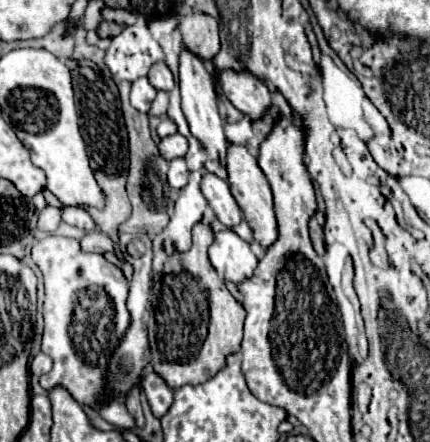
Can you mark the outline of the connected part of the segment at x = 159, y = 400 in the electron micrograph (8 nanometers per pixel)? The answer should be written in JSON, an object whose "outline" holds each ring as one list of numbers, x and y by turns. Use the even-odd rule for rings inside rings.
{"outline":[[147,372,141,386,149,400,153,416,163,418,167,414,169,406,173,404,173,390,169,386,165,386,165,380,155,372]]}

